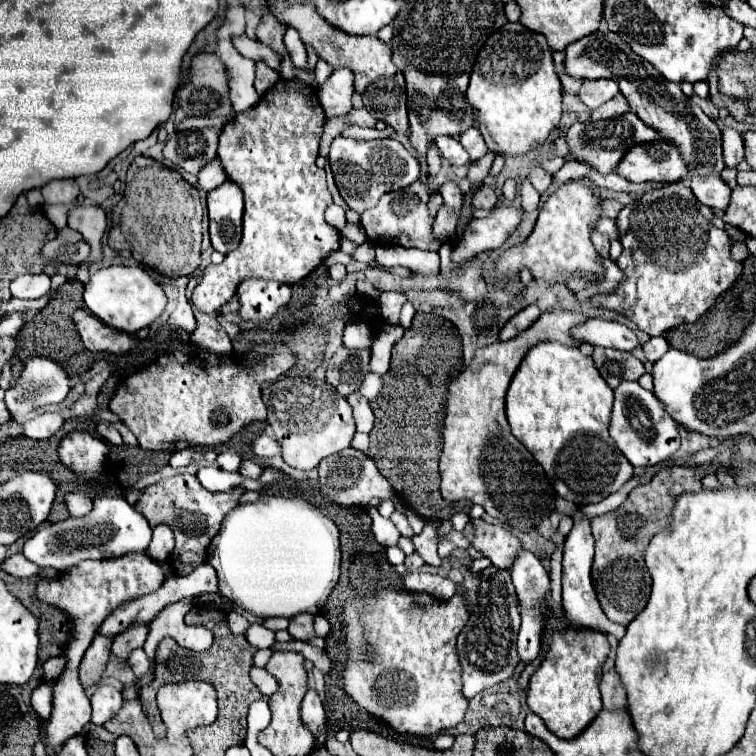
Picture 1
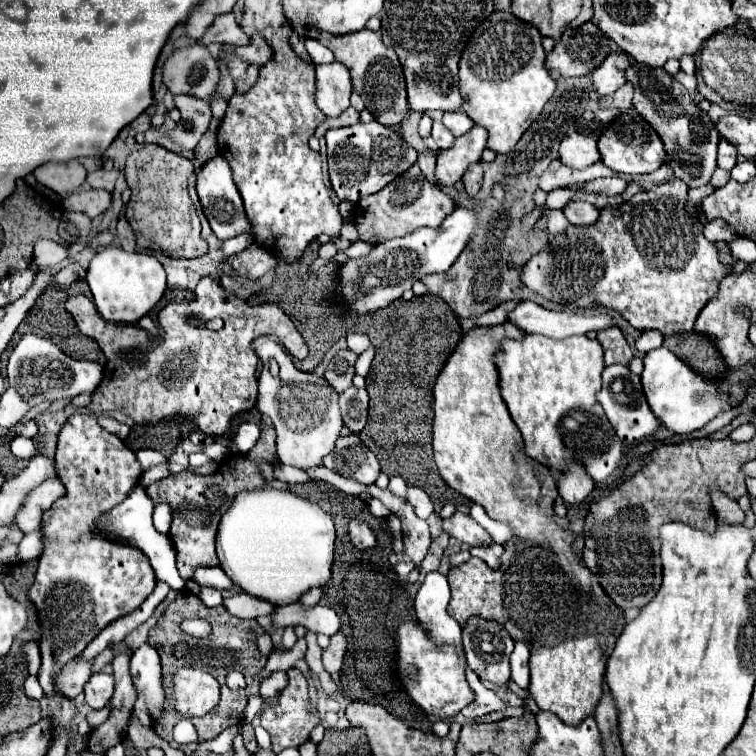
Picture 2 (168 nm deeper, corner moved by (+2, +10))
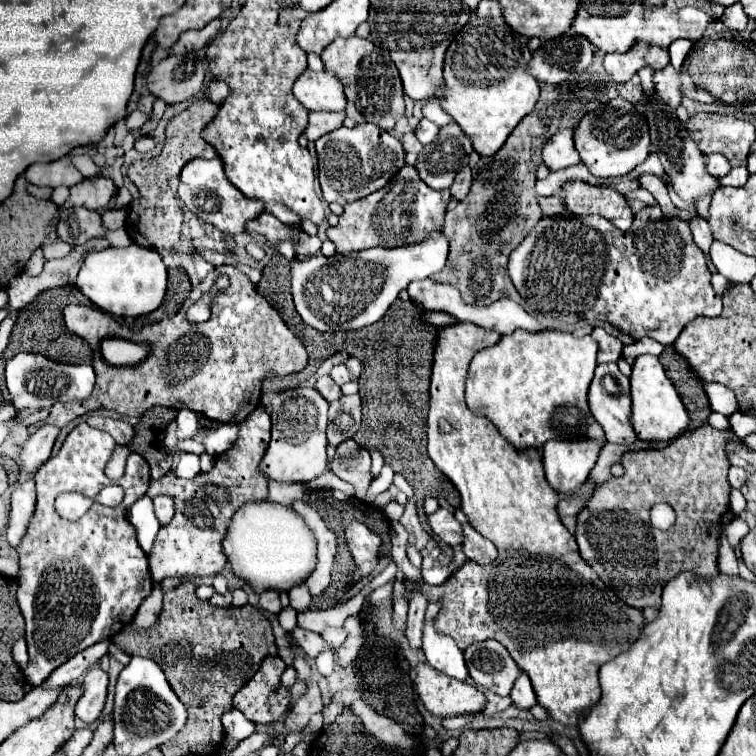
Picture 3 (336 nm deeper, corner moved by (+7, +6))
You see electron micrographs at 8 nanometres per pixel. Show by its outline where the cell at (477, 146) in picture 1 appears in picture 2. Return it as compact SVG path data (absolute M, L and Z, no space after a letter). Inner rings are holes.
M456 111L456 113L444 113L442 123L454 133L454 137L464 135L470 127L474 127L474 121L464 113L464 111Z

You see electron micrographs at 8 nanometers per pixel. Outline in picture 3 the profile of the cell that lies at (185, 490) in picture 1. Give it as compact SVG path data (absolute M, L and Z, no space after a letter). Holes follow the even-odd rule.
M257 407L243 423L239 423L239 441L235 441L227 453L221 453L215 459L211 471L199 473L193 479L181 479L175 475L175 471L169 471L165 477L151 481L147 491L149 497L171 495L175 499L175 517L169 525L159 529L155 549L151 549L149 571L153 581L163 581L165 577L213 577L225 567L227 557L221 543L229 521L245 503L267 499L267 481L263 481L263 475L259 473L259 463L267 451L269 437L269 413L263 407Z

